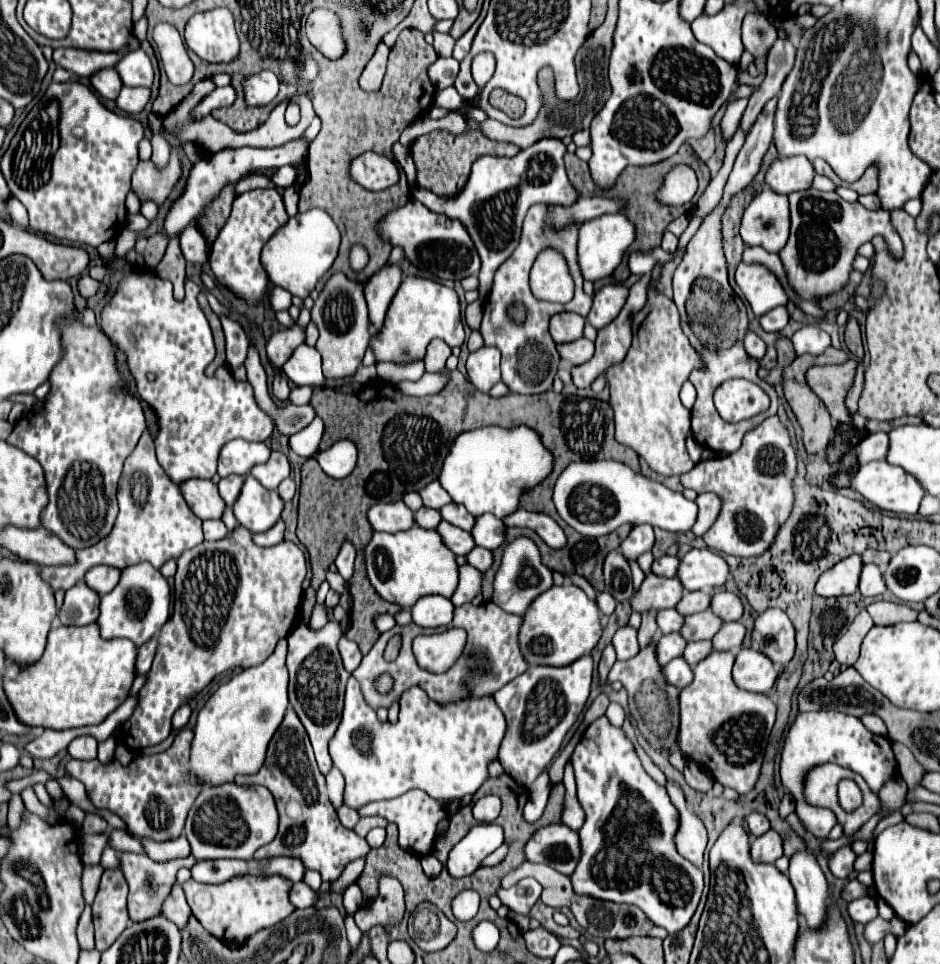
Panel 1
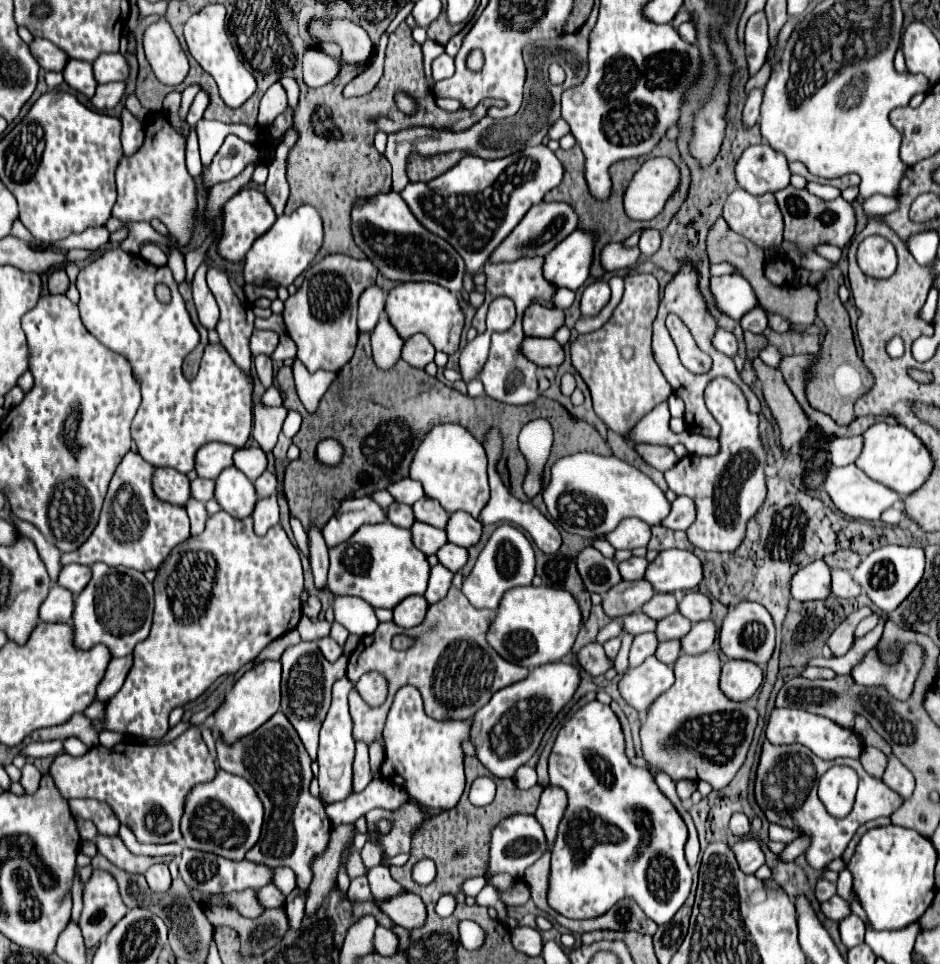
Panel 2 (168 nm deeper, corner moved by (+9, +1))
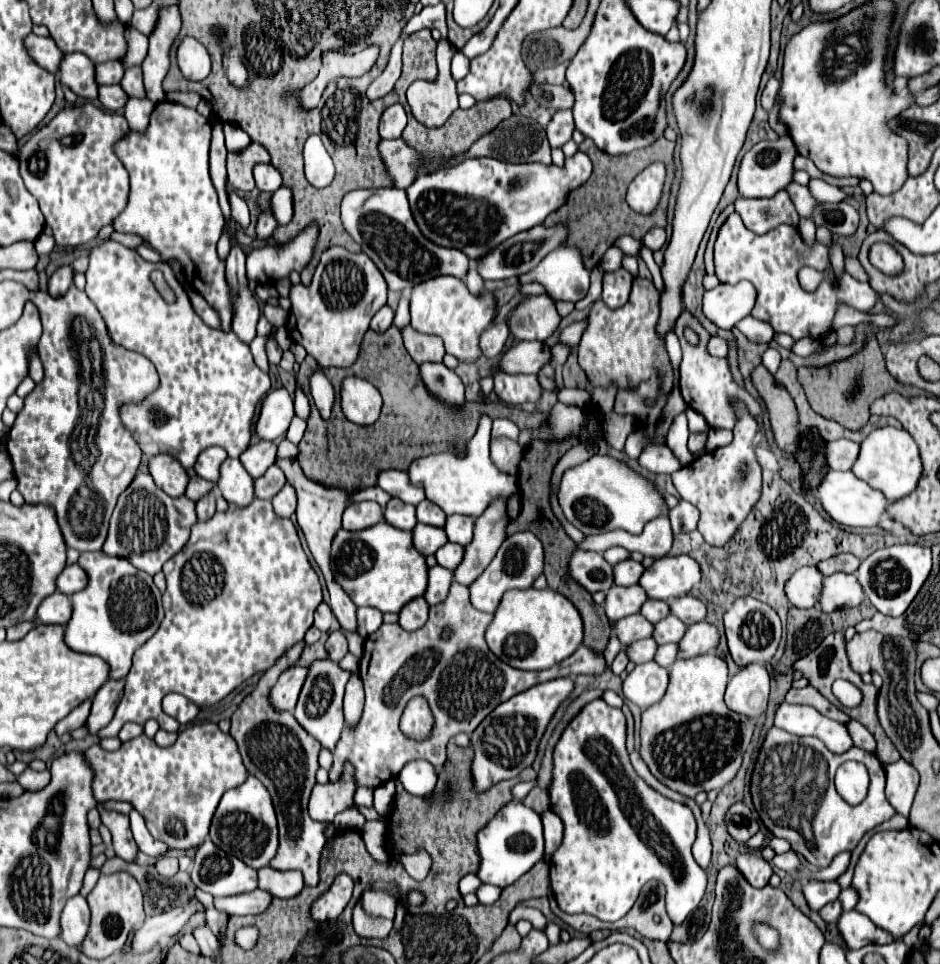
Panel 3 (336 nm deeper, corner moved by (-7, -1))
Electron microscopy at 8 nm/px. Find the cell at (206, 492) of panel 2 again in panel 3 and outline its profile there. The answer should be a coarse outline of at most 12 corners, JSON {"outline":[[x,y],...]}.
{"outline":[[192,476],[184,496],[200,500],[212,488],[212,482]]}

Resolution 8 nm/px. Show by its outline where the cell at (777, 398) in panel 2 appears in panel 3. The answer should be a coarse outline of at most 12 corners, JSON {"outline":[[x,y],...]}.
{"outline":[[756,366],[750,374],[762,396],[774,442],[794,452],[798,412],[774,376]]}

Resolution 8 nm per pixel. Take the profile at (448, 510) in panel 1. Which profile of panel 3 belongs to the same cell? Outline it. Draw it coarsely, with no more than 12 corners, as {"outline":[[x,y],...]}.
{"outline":[[432,502],[416,504],[416,520],[444,526],[446,514]]}

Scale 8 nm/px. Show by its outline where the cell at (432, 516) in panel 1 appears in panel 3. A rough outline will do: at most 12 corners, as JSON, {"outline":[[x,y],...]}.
{"outline":[[392,498],[384,520],[400,530],[416,526],[416,508]]}

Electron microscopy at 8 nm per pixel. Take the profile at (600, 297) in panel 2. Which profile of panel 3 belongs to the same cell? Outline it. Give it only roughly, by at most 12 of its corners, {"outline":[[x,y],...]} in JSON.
{"outline":[[628,270],[604,274],[602,300],[620,308],[630,294]]}

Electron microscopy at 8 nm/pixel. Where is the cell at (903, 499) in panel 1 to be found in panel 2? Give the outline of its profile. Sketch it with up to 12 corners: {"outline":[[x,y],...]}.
{"outline":[[856,464],[830,468],[822,488],[850,518],[878,520],[902,504]]}

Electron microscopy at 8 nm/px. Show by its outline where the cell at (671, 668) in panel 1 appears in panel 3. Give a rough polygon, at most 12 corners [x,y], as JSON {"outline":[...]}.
{"outline":[[638,664],[624,680],[624,698],[646,710],[668,686],[668,670]]}

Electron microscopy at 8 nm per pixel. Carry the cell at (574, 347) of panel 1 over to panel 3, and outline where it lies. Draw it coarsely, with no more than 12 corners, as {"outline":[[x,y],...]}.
{"outline":[[516,342],[492,372],[538,374],[550,362],[542,342]]}

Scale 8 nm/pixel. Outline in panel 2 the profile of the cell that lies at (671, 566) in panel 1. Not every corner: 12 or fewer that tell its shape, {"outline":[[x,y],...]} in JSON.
{"outline":[[632,556],[620,562],[624,580],[640,580],[648,570],[646,558]]}

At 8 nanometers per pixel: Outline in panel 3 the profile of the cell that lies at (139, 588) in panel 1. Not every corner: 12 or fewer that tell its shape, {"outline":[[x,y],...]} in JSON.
{"outline":[[84,552],[70,596],[70,650],[122,680],[164,618],[152,576]]}

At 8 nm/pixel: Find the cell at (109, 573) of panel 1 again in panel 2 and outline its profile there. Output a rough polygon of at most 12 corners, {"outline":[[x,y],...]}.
{"outline":[[62,566],[58,584],[80,594],[92,576],[90,566]]}

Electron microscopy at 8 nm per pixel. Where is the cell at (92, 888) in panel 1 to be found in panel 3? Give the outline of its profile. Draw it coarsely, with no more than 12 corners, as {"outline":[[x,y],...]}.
{"outline":[[88,870],[80,890],[82,896],[96,886],[100,870]]}

